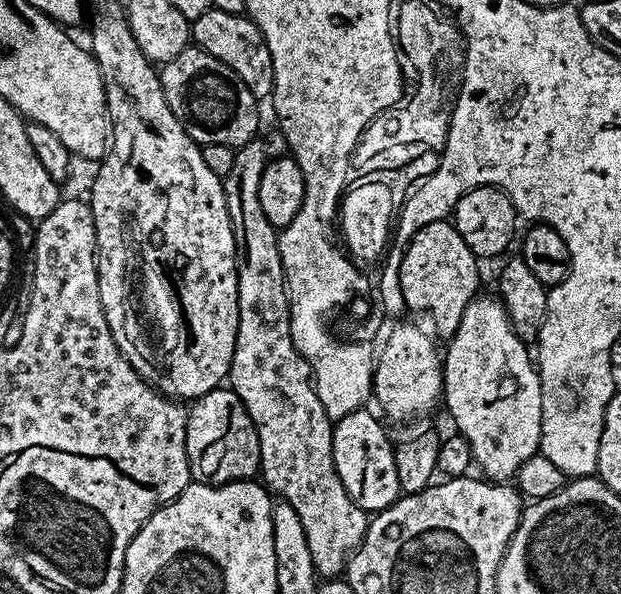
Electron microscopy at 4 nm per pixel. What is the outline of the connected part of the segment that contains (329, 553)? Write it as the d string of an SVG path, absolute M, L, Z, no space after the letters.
M261 138L237 148L232 169L224 177L226 208L234 230L234 254L238 256L238 328L236 345L230 362L228 386L236 392L248 409L248 417L256 424L260 441L260 479L275 496L296 509L300 525L304 525L304 537L308 537L308 550L312 552L312 565L319 576L338 577L346 570L346 560L366 536L367 512L362 511L348 497L332 457L332 420L324 413L324 405L318 396L318 388L312 378L306 358L296 349L290 336L290 298L286 292L286 274L280 261L278 231L264 217L260 205L260 173L268 162L266 147Z

